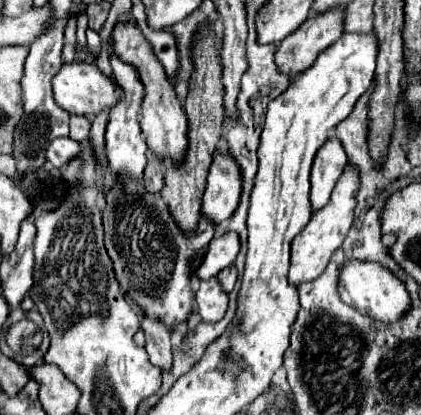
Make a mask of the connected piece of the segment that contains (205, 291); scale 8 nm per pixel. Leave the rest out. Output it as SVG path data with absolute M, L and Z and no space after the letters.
M210 277L206 281L200 281L200 287L196 291L196 307L198 315L204 321L220 321L228 307L228 295L222 291L216 277Z

